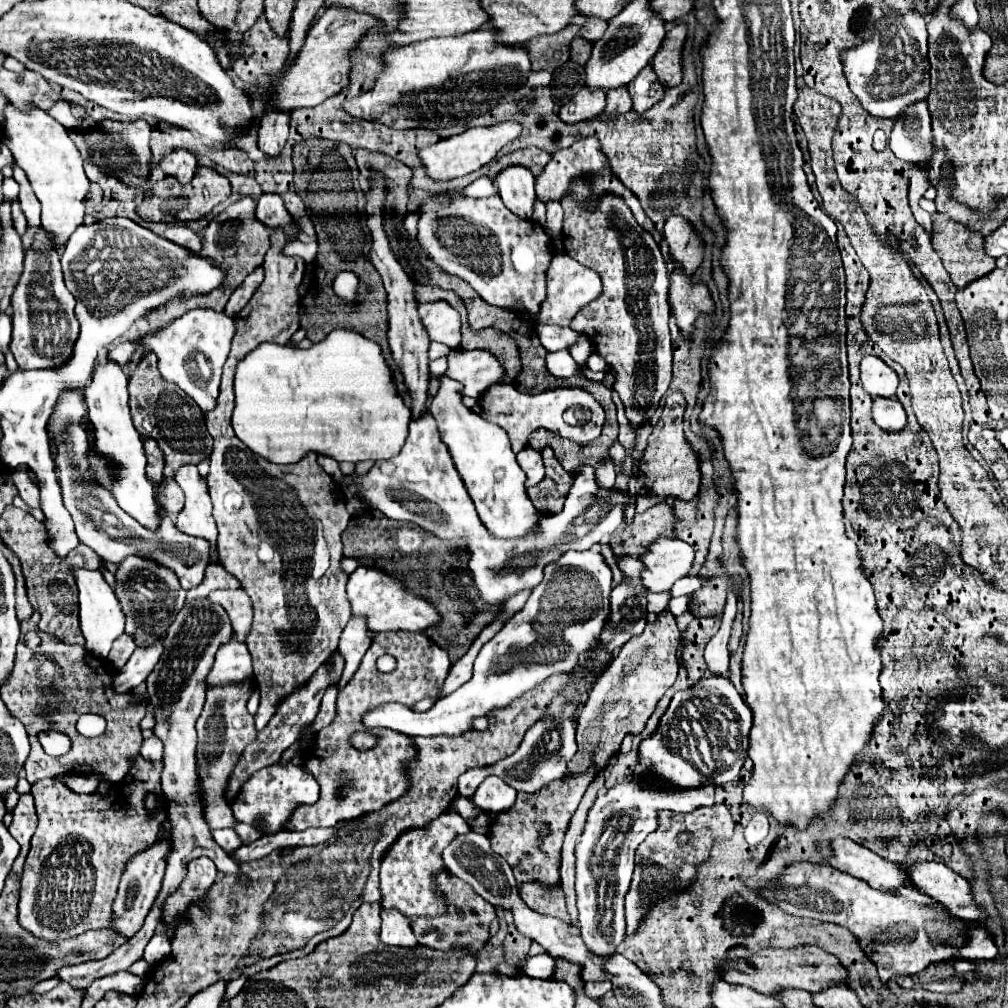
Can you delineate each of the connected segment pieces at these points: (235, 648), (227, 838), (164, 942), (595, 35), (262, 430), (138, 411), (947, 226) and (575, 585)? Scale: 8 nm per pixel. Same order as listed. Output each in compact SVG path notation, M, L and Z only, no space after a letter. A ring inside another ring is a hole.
M231 639L221 645L215 657L215 665L207 675L207 685L243 685L253 677L251 655L245 643Z
M217 829L217 831L213 833L213 837L215 837L215 843L221 845L227 853L243 845L243 841L237 837L237 833L235 833L233 829Z
M155 934L145 947L143 959L145 959L150 966L153 966L155 963L167 959L170 952L171 945L169 934Z
M589 17L585 21L585 25L581 27L581 37L589 39L589 41L599 41L599 37L603 37L607 29L607 21L599 19L599 17Z
M331 331L321 343L309 349L263 343L239 363L235 373L235 435L271 463L297 463L307 451L353 463L395 457L407 439L409 417L411 411L395 391L381 347L355 331Z
M147 353L129 379L129 407L135 429L143 437L153 437L165 453L165 485L161 487L159 499L169 515L177 515L183 509L185 495L173 479L175 471L185 463L197 465L201 459L211 455L211 435L205 429L203 411L195 405L195 401L191 401L191 397L187 397L187 393L183 393L183 389L175 383L163 381L157 369L155 353Z
M941 213L933 215L931 239L933 239L933 249L941 257L947 273L951 275L951 281L957 287L967 287L971 281L985 277L987 273L991 273L995 269L995 259L987 257L987 253L983 253L983 235L969 231L967 227L955 223L947 215L941 215Z
M567 551L557 561L545 565L543 581L531 591L525 607L513 615L511 621L487 641L477 659L473 677L461 685L457 691L441 697L429 711L417 713L399 703L385 703L363 717L367 727L389 727L407 735L421 737L461 737L473 729L477 717L487 717L495 709L505 709L511 701L519 699L527 689L535 689L555 673L571 673L579 665L579 655L583 647L601 649L599 633L607 625L609 617L609 599L613 591L613 571L607 565L605 557L597 551ZM547 605L577 605L561 607L571 609L575 623L559 627L551 621L551 615L545 611Z

